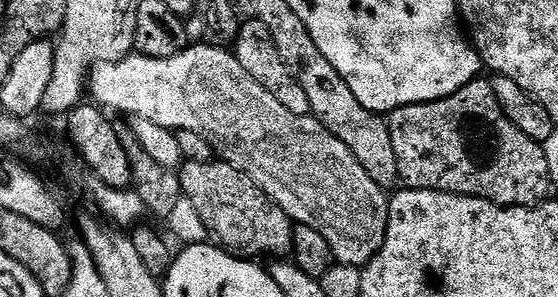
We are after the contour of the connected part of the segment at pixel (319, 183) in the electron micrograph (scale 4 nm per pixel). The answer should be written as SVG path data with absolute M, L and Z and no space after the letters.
M192 44L177 56L170 58L150 58L139 54L129 54L118 62L102 62L98 66L94 66L90 77L90 88L91 84L93 96L91 96L91 99L109 113L125 112L128 116L134 116L137 121L145 119L154 122L158 126L171 129L176 134L182 131L190 131L193 134L201 135L223 163L234 166L242 174L251 178L276 205L284 209L287 216L296 224L310 226L310 230L318 230L318 234L322 234L322 238L326 238L326 242L330 242L330 250L335 263L363 266L380 252L388 225L389 197L386 195L385 189L380 188L378 182L374 182L374 178L370 178L370 174L366 174L366 170L362 170L358 158L354 158L354 154L350 154L350 150L346 150L345 144L338 142L338 138L334 138L334 134L330 134L330 130L326 130L326 126L322 126L312 116L290 114L290 110L286 110L286 106L282 106L282 102L278 102L278 98L274 98L274 94L270 94L270 90L262 90L262 86L258 86L258 82L254 82L254 78L250 78L250 74L246 74L246 70L242 70L242 66L228 48Z

